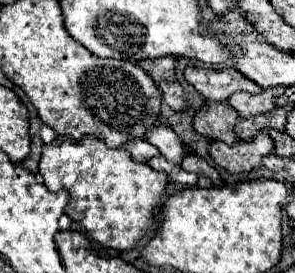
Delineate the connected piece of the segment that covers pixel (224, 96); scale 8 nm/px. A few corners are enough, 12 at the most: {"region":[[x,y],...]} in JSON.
{"region":[[186,67],[184,77],[206,101],[262,89],[238,69]]}

